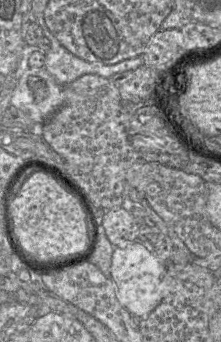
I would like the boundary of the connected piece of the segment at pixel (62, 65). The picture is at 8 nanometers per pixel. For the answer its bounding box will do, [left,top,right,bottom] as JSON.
[37,16,144,86]

